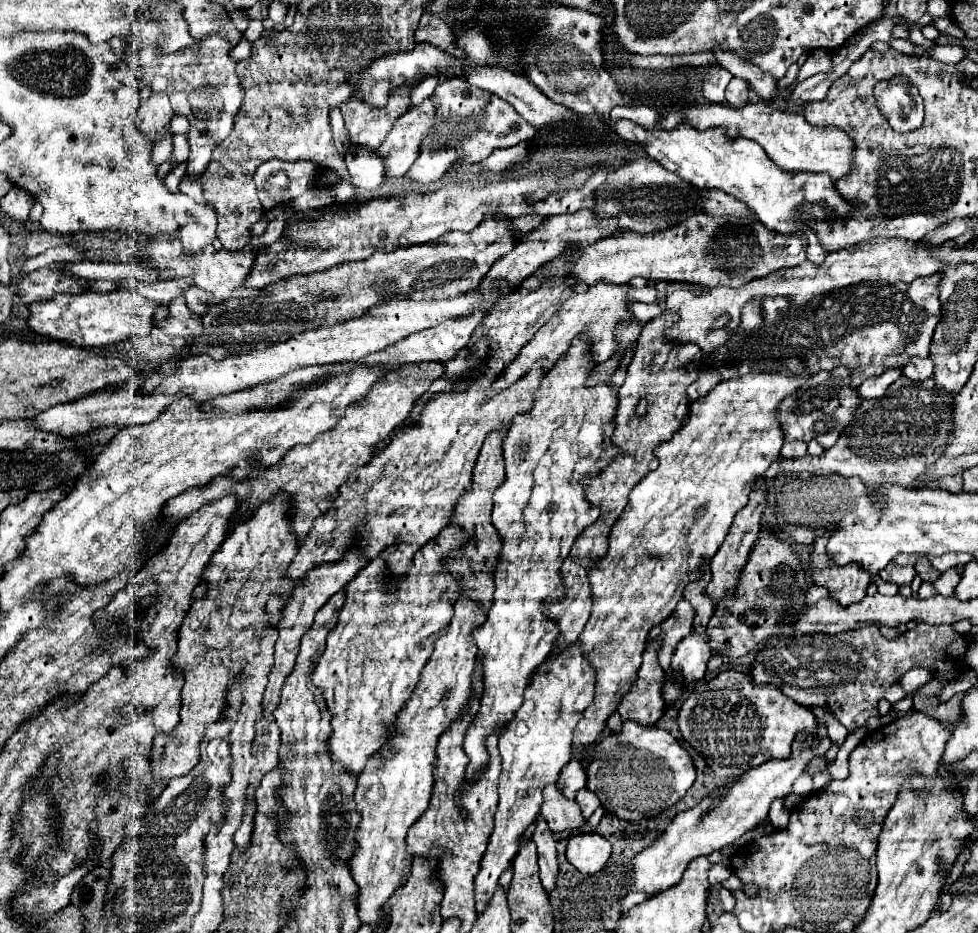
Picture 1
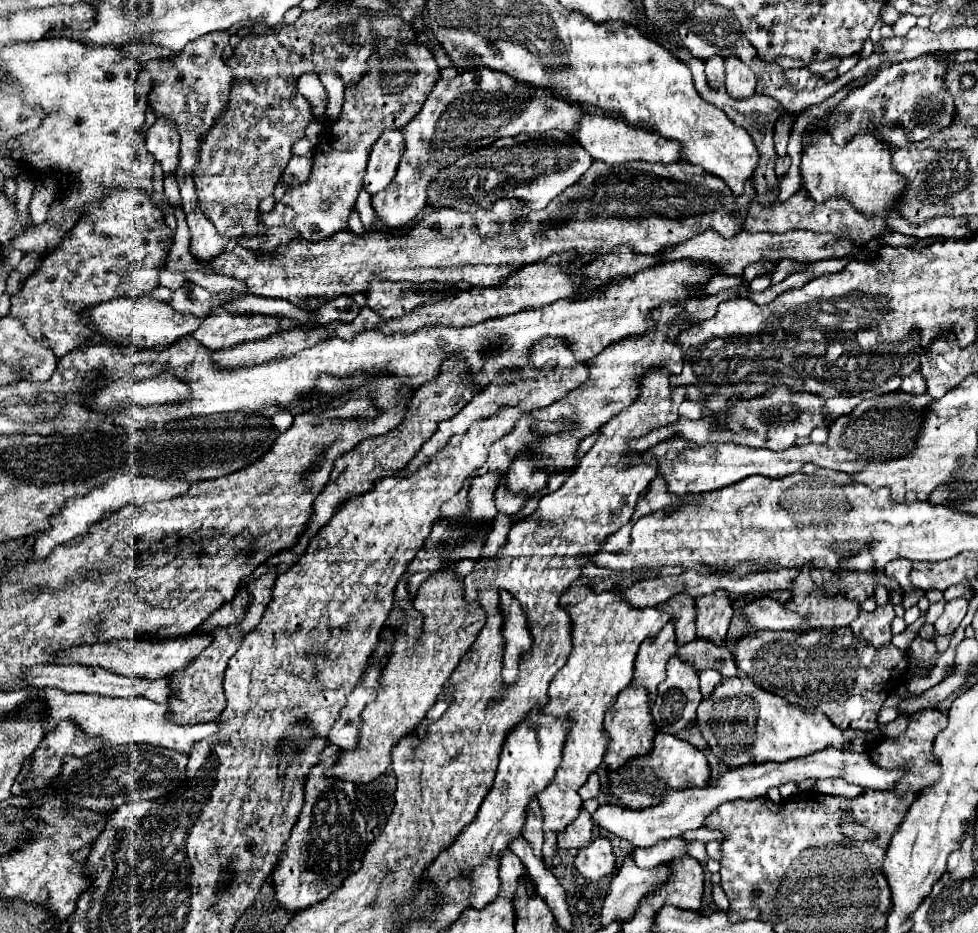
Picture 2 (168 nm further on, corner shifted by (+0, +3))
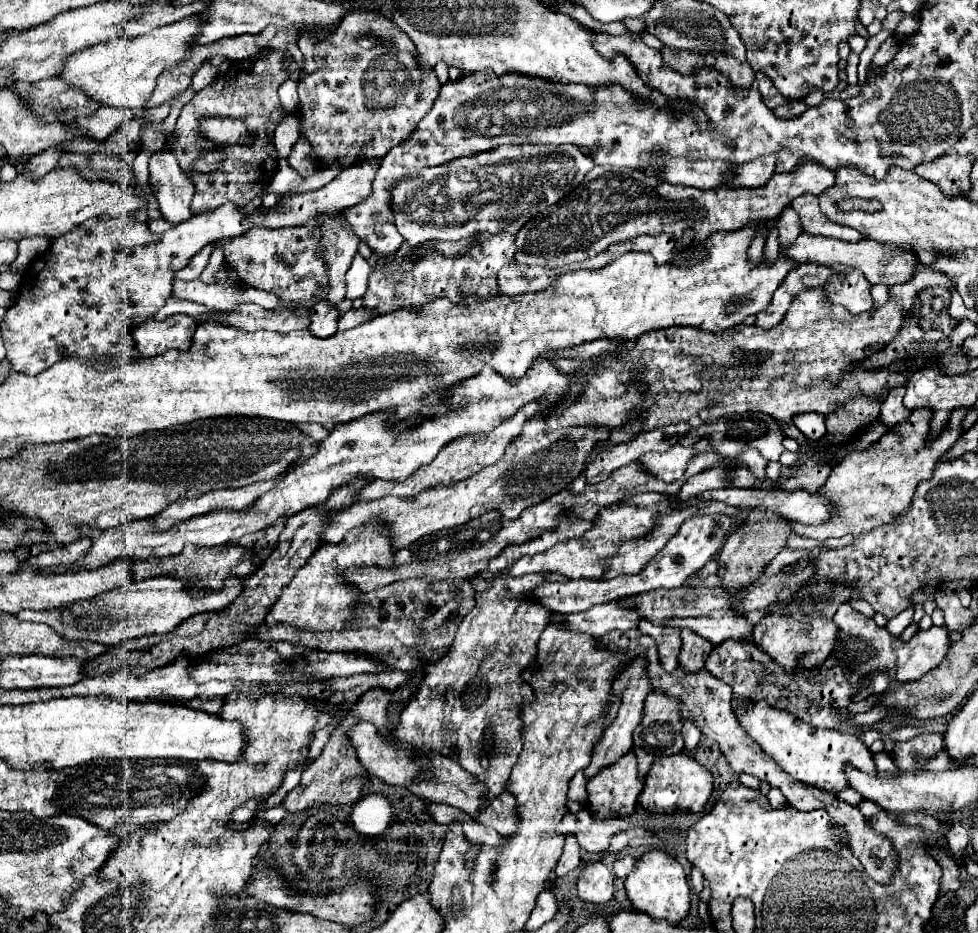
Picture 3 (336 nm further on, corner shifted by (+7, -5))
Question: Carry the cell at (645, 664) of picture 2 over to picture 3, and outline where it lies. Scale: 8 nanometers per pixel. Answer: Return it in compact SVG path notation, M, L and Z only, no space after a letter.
M639 656L637 660L633 660L631 668L627 668L625 674L629 674L629 680L627 680L627 686L621 688L621 708L619 708L619 714L617 718L613 720L613 724L609 728L605 728L603 736L601 736L601 742L595 746L593 750L593 760L591 764L585 768L585 776L591 778L595 776L595 772L599 772L601 768L613 764L617 758L621 758L633 744L633 730L639 726L639 720L643 720L643 700L645 696L651 692L651 680L647 680L647 672L643 672L643 660L645 656Z

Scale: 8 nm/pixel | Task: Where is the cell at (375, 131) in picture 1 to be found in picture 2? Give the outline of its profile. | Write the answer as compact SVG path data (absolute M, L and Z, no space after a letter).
M378 38L376 54L368 58L368 70L356 86L348 86L338 118L332 122L328 138L322 140L314 152L314 166L310 178L274 204L270 212L258 212L258 220L266 226L294 224L304 240L318 242L336 232L350 230L348 218L354 210L356 198L362 190L362 174L370 148L388 128L404 128L422 108L426 96L440 78L432 52L422 42L408 42L396 38Z

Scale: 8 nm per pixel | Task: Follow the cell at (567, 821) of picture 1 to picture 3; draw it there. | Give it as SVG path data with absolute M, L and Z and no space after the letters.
M567 836L565 838L565 850L563 850L563 854L555 866L555 874L565 876L573 868L577 868L579 862L581 862L581 848L579 848L579 844L575 844L575 838Z

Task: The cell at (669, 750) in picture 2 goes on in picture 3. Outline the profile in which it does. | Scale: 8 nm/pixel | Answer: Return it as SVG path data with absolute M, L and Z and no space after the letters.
M679 752L669 758L659 758L651 766L651 772L645 776L645 790L639 794L639 806L657 814L673 814L677 810L703 810L713 790L713 776L689 754Z

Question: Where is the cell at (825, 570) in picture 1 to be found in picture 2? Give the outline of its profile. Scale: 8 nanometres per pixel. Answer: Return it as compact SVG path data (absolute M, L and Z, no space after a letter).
M804 566L800 576L792 584L792 598L786 602L786 608L804 616L806 624L794 632L804 634L808 630L838 630L850 626L858 618L858 604L846 600L842 594L824 596L822 586L810 578L810 566Z

